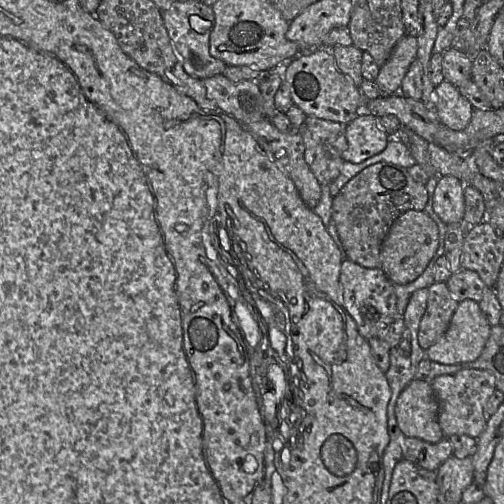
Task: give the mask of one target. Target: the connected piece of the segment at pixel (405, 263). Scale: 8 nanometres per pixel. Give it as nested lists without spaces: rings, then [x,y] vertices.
[[[408,210],[394,221],[382,243],[382,270],[393,284],[409,284],[425,271],[438,246],[436,222],[424,210]]]

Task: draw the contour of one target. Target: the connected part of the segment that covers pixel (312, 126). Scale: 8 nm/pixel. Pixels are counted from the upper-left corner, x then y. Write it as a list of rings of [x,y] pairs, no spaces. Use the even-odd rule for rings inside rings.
[[[306,116],[299,134],[305,144],[304,157],[310,169],[321,185],[330,185],[344,163],[346,124]]]

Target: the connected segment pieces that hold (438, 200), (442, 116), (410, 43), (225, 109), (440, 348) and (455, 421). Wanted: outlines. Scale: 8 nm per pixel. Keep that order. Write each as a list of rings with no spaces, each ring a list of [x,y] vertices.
[[[440,176],[434,191],[433,208],[446,223],[463,222],[464,184],[454,176]]]
[[[446,80],[436,87],[435,106],[439,120],[455,131],[467,127],[474,110],[470,102],[460,94],[458,87]]]
[[[412,35],[403,36],[394,47],[387,62],[380,67],[376,82],[381,97],[398,94],[410,65],[417,59],[418,41]]]
[[[222,74],[202,80],[206,88],[206,96],[216,104],[217,110],[230,115],[241,124],[257,122],[265,119],[263,97],[256,81],[243,80],[232,82]]]
[[[466,299],[458,304],[447,331],[426,350],[426,357],[448,365],[473,362],[481,355],[490,331],[479,303]]]
[[[466,368],[455,374],[437,376],[431,386],[438,403],[438,422],[444,438],[468,435],[478,439],[487,424],[485,405],[496,390],[494,375],[487,370]]]

